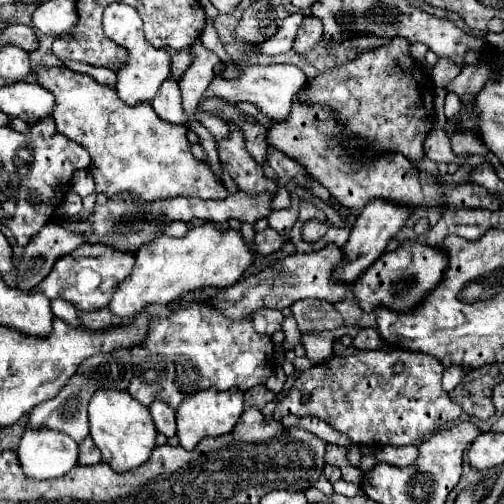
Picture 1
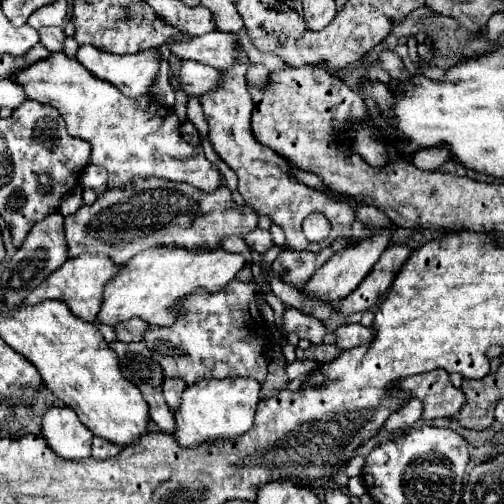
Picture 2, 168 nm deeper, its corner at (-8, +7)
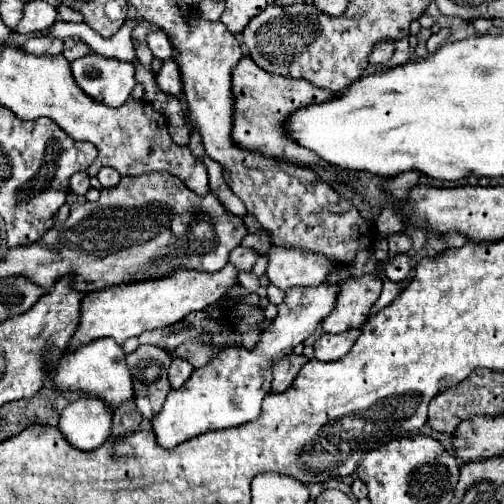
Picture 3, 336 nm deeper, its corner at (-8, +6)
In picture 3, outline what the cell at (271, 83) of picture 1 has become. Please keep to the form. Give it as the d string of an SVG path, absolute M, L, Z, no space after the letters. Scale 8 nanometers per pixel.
M164 61L162 69L156 73L156 83L160 87L160 91L170 93L170 95L182 95L182 81L180 81L180 71L176 67L176 63Z

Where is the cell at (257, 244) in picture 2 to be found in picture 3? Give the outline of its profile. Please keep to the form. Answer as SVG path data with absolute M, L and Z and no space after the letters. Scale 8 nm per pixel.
M236 247L232 253L230 253L230 259L228 263L232 263L236 267L238 273L244 273L244 271L250 271L254 261L256 261L258 253L254 249L248 249L248 247Z

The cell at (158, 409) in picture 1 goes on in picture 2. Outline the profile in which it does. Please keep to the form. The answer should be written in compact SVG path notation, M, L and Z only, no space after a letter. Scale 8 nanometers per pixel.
M166 378L164 384L162 384L162 390L164 390L164 398L166 398L166 404L172 412L176 412L176 408L180 408L180 400L182 400L182 392L184 392L186 384L184 380L180 378Z

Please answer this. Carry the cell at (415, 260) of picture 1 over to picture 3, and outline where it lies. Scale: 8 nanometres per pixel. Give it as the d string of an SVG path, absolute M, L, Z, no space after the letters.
M376 275L352 277L340 285L332 313L322 321L326 333L338 335L348 329L360 329L382 291L382 279Z

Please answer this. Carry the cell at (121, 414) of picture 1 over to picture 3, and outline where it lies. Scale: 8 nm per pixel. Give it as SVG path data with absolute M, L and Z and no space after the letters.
M110 337L92 341L90 345L82 345L76 353L64 351L58 361L56 371L52 371L50 377L58 391L72 391L72 393L82 393L82 395L102 397L104 401L110 403L112 409L116 409L120 403L134 397L132 375L126 365L126 353Z

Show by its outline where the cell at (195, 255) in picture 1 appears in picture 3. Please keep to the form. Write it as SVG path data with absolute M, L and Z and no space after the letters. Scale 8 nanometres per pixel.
M228 263L220 273L200 273L178 269L172 277L108 287L102 291L86 293L80 303L80 325L72 335L66 349L76 349L76 345L88 345L100 337L112 337L116 343L124 343L130 337L138 337L150 329L162 329L184 319L192 311L202 311L212 303L218 303L228 287L236 281L236 269Z

